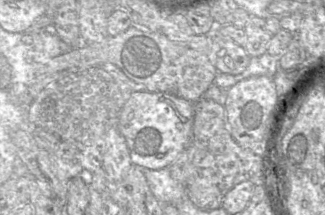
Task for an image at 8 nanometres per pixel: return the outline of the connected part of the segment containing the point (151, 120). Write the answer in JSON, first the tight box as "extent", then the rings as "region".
{"extent":[117,91,194,170],"region":[[[133,91],[122,107],[117,128],[124,137],[133,165],[152,170],[169,167],[192,138],[194,103],[164,92]]]}

